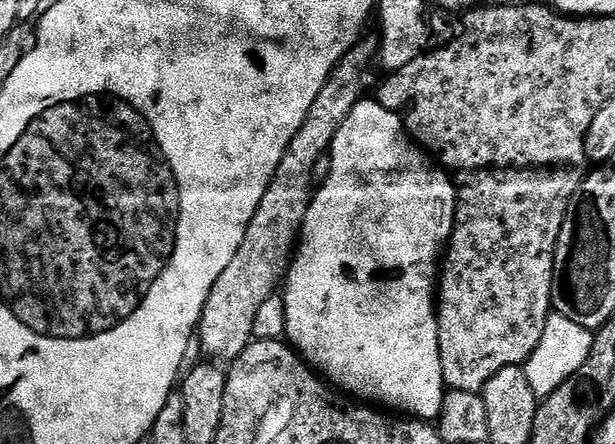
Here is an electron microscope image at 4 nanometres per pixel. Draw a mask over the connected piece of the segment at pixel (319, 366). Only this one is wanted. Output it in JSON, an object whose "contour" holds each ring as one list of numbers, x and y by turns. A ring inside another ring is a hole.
{"contour":[[365,98,357,103,339,127,338,134,329,148,332,158,330,178,326,178,326,182,313,191,312,201,306,210,304,224,300,228,300,239,292,262,288,265,288,275,282,284,282,295,286,302,286,340,329,385,335,386,341,393,376,406,383,406,388,410,395,410,400,414,407,414,417,420,432,422,440,415,446,391,438,346,436,306,438,265,456,221,456,185,452,183,452,177,404,131,404,123,400,116,383,108,378,100,371,99]]}

